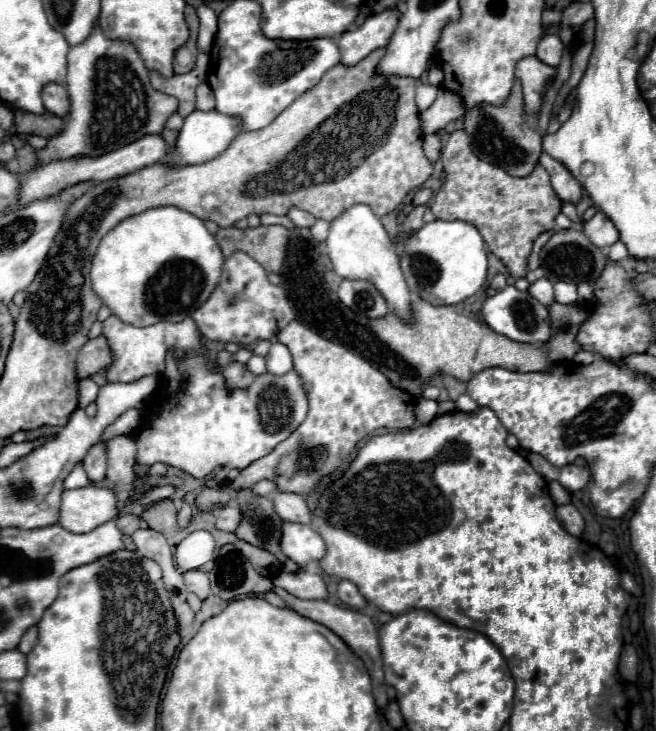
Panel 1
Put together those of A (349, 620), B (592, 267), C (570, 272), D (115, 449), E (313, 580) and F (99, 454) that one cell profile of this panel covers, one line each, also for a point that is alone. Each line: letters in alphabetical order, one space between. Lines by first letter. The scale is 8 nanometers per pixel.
A
B C
D
E
F

